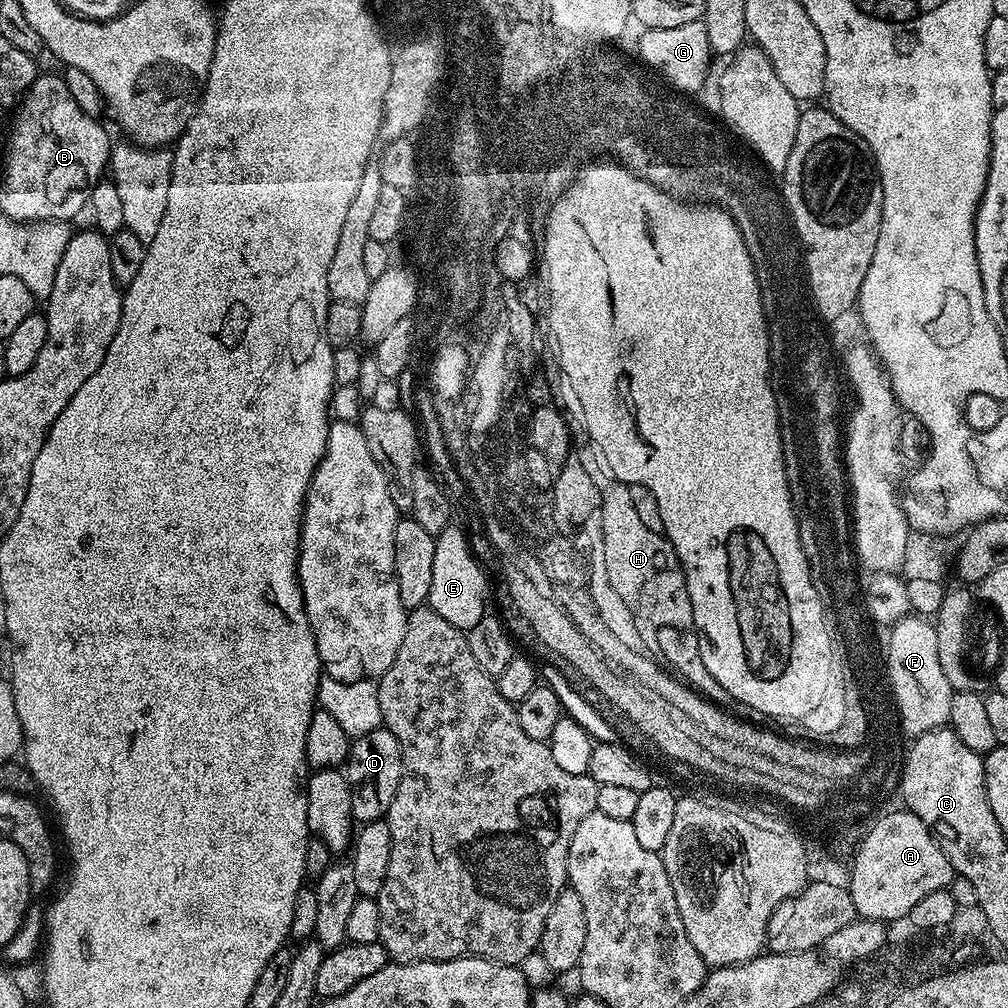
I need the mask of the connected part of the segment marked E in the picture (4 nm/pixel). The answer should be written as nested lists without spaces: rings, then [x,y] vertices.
[[[449,526],[442,530],[434,546],[434,574],[430,581],[427,607],[434,609],[455,628],[467,630],[478,626],[478,622],[489,611],[487,579],[489,577],[473,552],[465,529]]]

